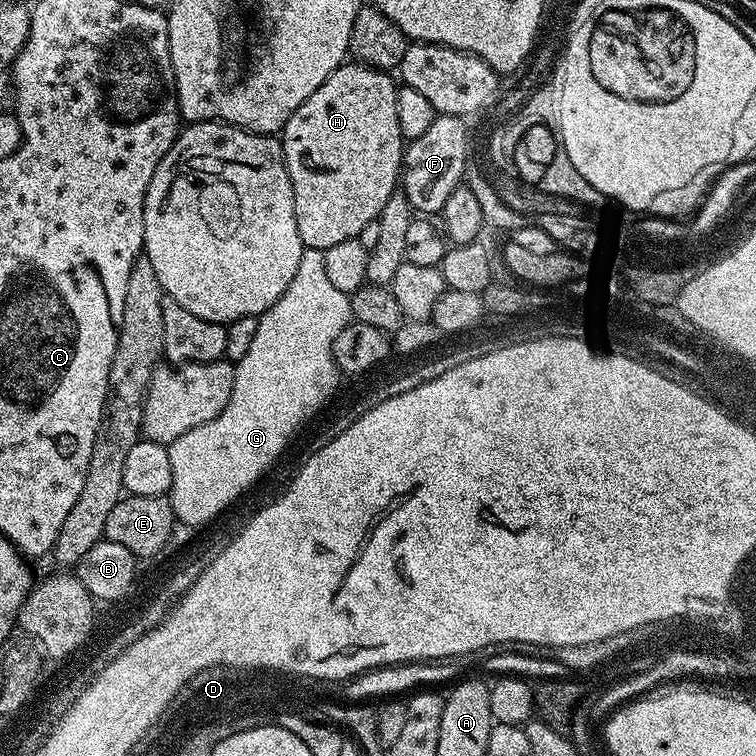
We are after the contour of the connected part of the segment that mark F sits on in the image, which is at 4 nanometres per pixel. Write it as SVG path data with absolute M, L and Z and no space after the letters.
M437 115L434 126L426 129L422 138L411 141L404 149L402 165L402 191L413 210L420 214L440 213L446 198L461 187L464 167L470 159L468 132L463 119L454 122L454 116Z

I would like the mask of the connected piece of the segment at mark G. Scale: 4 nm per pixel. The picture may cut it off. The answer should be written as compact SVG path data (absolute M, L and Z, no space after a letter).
M305 248L302 262L298 262L298 271L290 286L286 286L282 298L258 317L250 350L235 361L233 393L226 408L213 421L194 426L167 445L172 471L172 512L181 525L203 529L221 513L227 513L233 507L231 504L251 484L258 483L260 475L283 454L292 435L335 394L342 373L332 354L334 342L354 319L350 296L326 278L324 251L322 248Z

